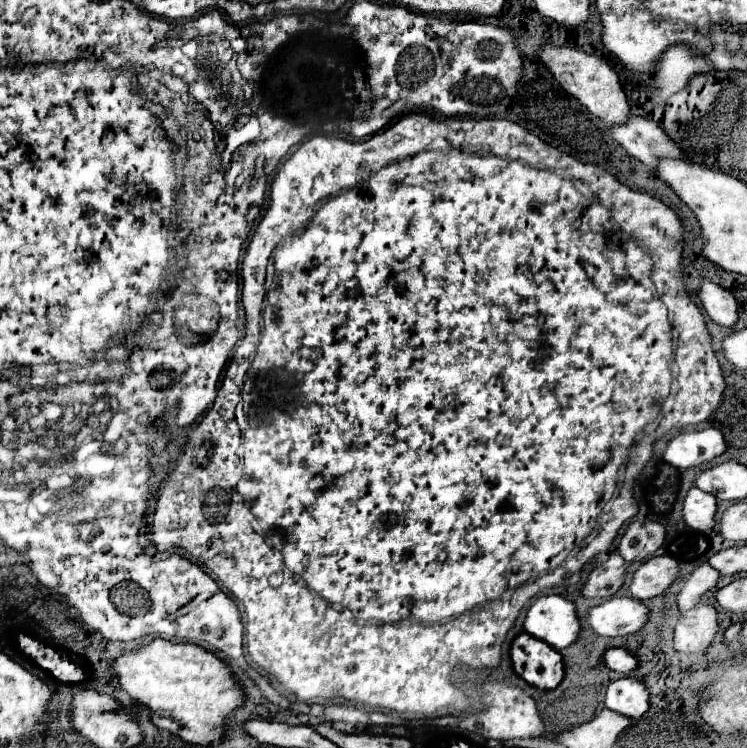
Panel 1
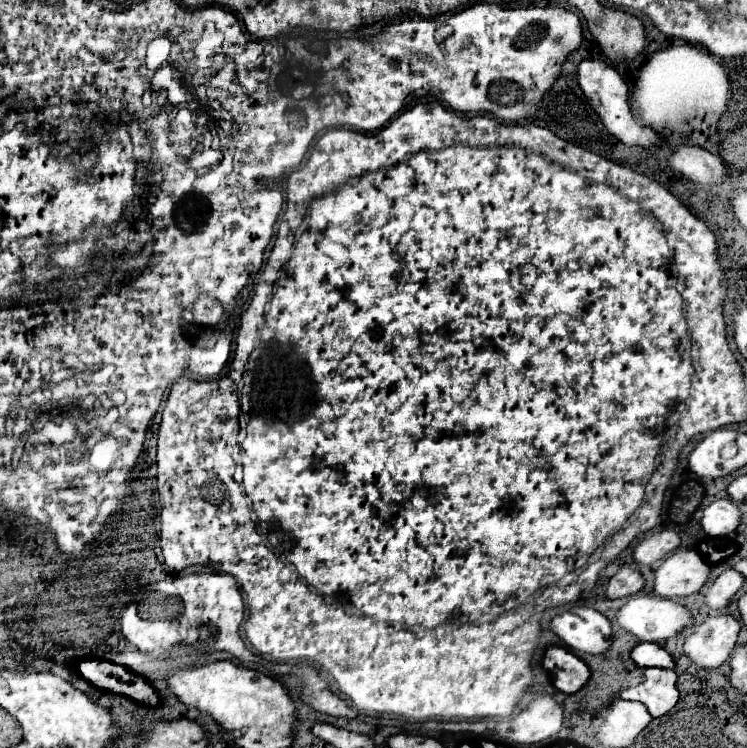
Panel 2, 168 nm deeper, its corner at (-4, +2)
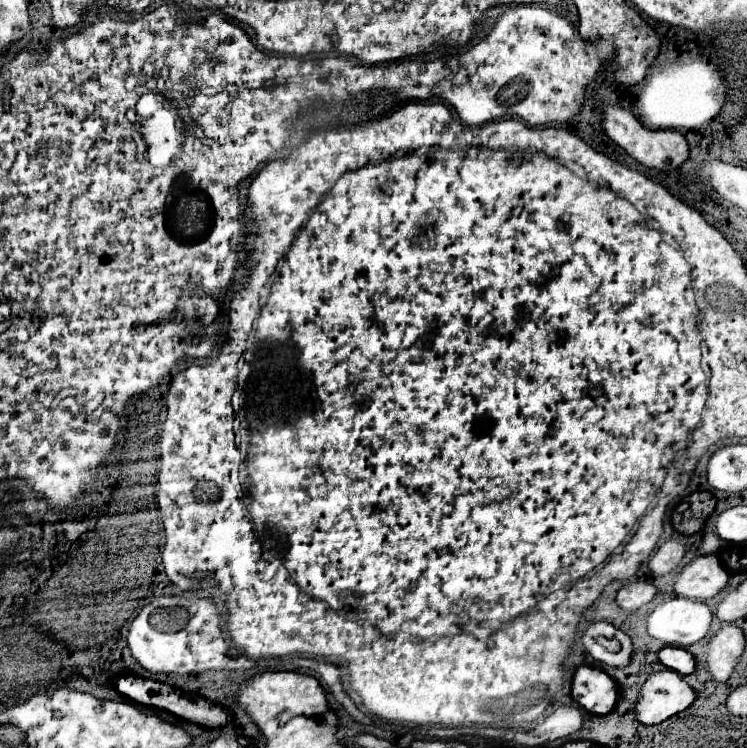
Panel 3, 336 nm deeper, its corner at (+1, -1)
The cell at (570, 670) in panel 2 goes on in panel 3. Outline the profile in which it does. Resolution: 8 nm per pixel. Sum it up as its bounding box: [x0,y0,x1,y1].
[571,665,617,715]

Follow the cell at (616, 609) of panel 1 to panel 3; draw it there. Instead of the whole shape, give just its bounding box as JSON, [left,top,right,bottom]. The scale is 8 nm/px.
[645,597,713,647]

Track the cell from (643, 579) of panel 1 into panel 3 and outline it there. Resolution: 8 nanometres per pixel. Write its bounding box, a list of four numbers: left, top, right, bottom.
[673,555,729,599]

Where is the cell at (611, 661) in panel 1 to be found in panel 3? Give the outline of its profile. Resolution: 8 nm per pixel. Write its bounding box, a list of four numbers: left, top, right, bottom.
[657,647,695,675]

